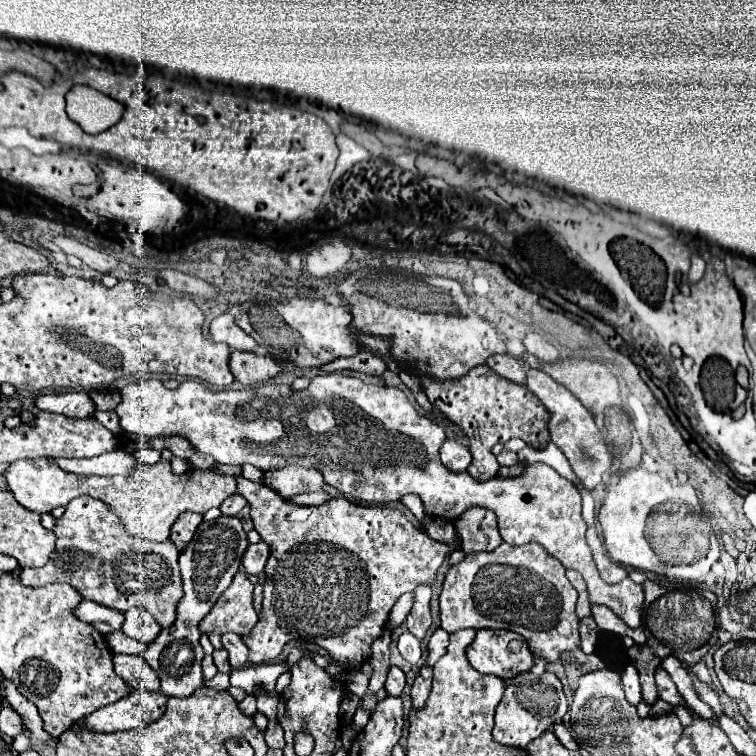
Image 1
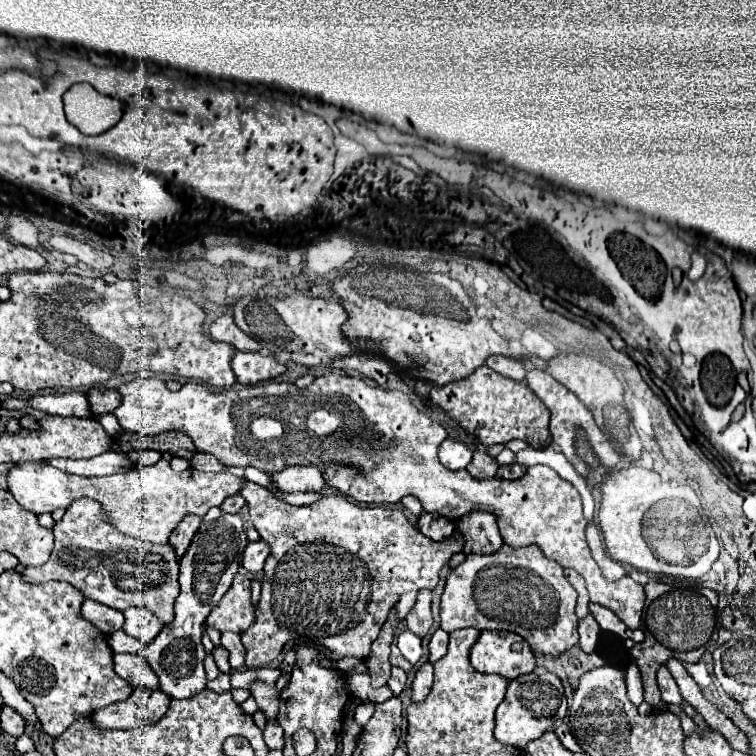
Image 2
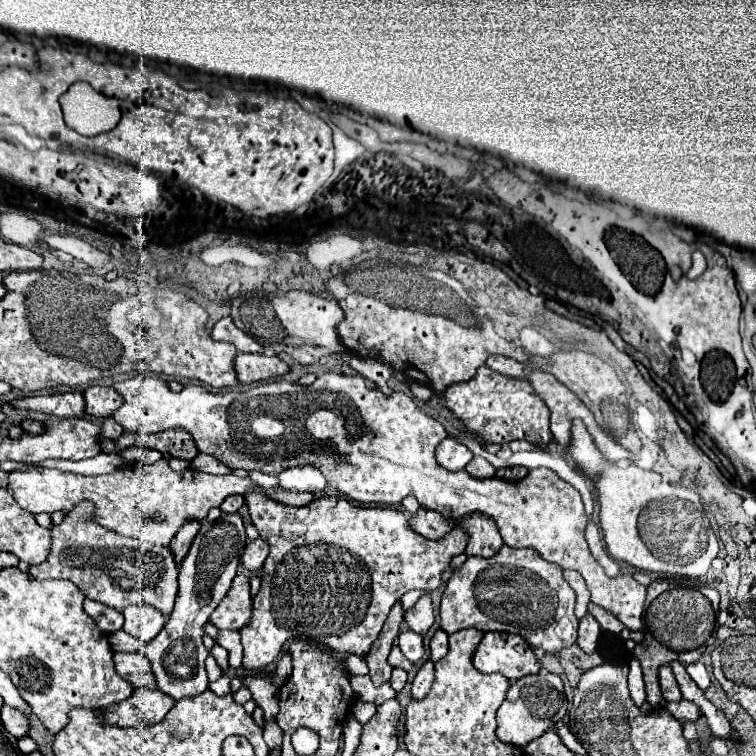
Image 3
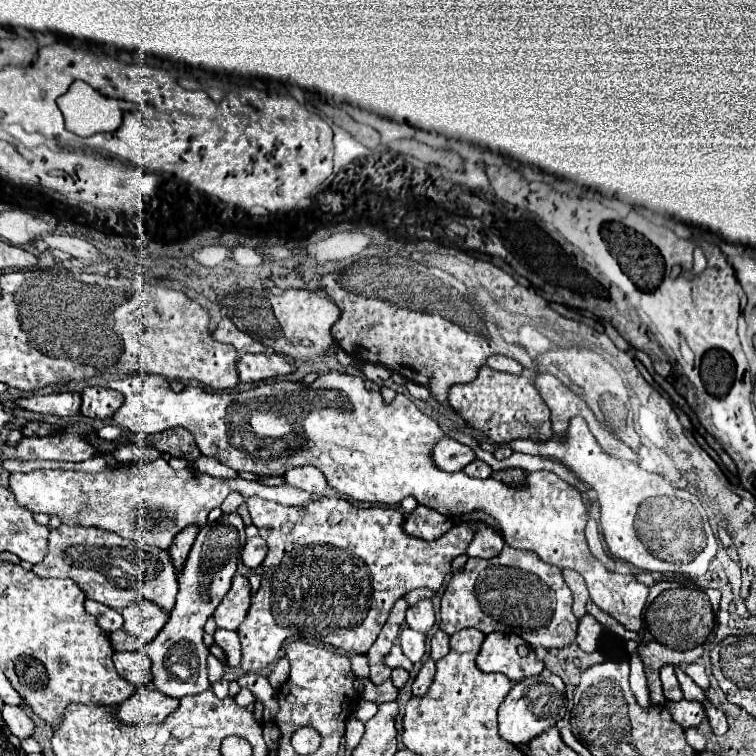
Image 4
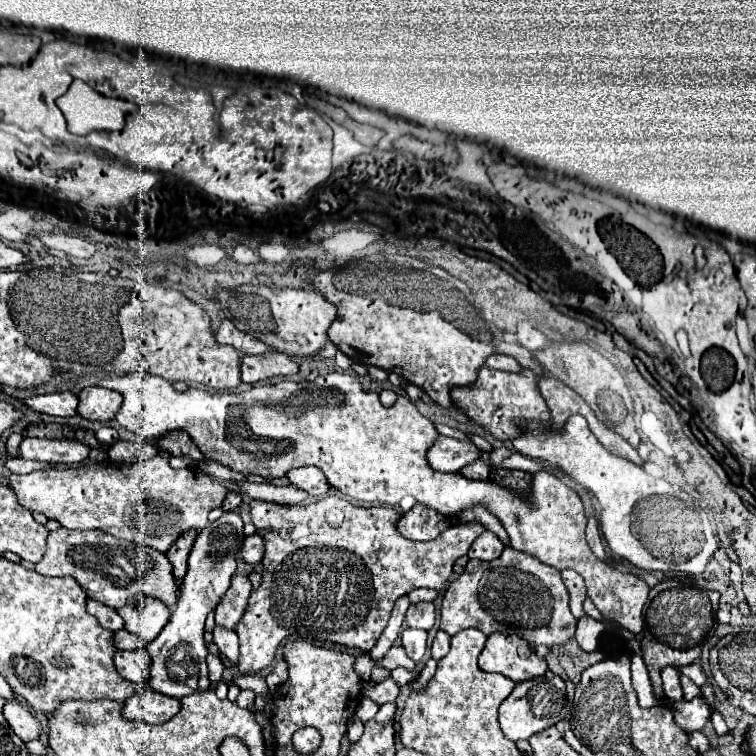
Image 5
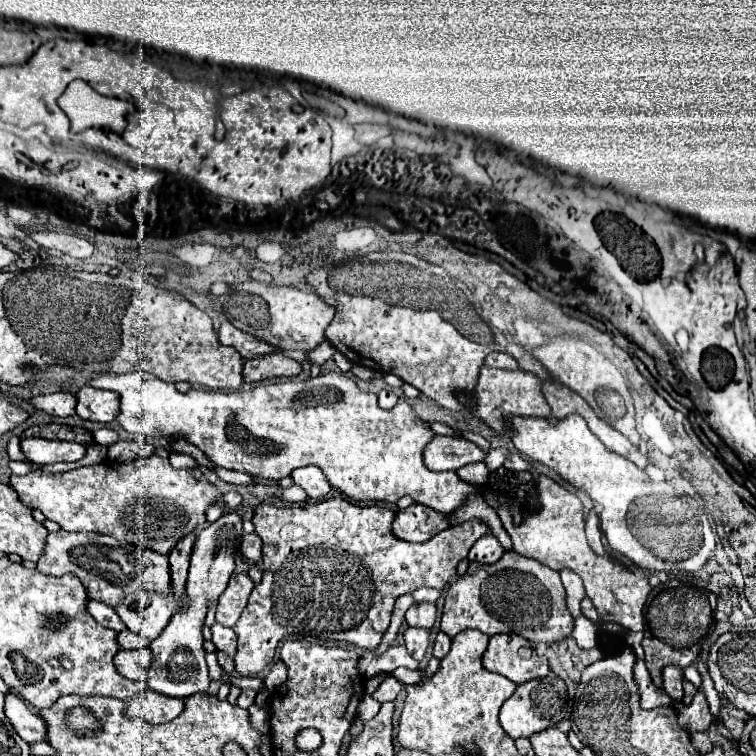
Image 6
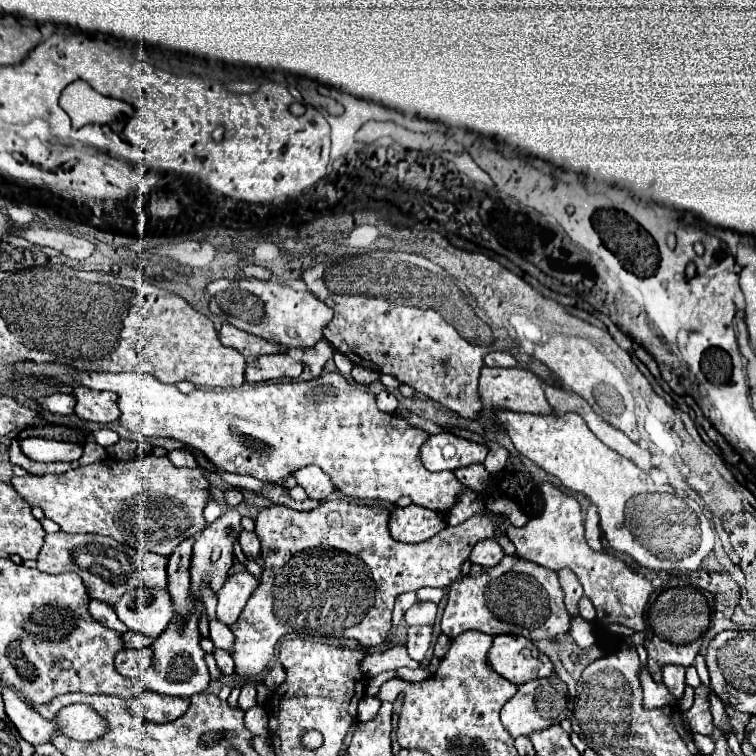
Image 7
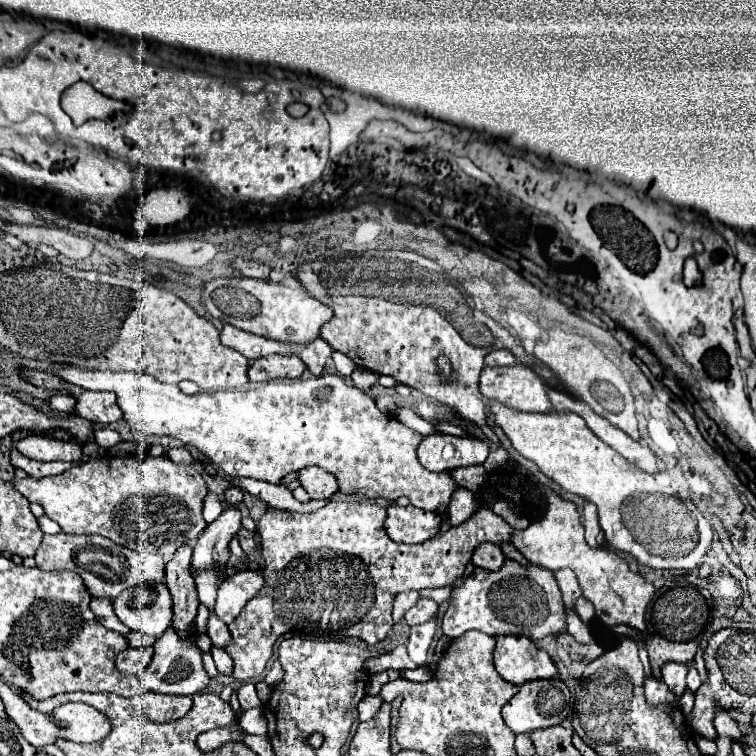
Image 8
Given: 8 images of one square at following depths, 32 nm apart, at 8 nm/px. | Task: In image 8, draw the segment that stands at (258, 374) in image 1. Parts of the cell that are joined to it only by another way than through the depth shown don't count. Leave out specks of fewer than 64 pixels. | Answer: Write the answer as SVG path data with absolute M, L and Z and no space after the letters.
M266 356L252 362L248 376L250 382L264 382L272 378L300 378L306 370L298 356Z

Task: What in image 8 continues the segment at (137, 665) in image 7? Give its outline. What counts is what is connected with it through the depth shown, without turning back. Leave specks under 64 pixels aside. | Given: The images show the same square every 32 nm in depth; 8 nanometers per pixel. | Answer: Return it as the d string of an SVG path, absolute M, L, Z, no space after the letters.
M148 646L148 648L128 648L128 650L124 650L116 656L116 668L124 674L138 676L150 664L152 654L154 654L152 646Z

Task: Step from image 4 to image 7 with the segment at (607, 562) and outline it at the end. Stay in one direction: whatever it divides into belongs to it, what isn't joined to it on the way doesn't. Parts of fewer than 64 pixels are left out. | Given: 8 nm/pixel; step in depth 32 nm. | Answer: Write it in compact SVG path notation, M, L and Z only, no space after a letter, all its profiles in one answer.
M590 504L586 508L586 516L584 516L584 528L586 528L586 542L590 548L602 552L604 546L600 542L600 524L598 524L598 510L594 504Z

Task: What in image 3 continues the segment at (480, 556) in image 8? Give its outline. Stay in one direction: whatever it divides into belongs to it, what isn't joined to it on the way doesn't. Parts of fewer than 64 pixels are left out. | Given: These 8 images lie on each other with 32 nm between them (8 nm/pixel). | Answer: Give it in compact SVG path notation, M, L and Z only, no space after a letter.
M462 520L460 526L470 536L470 542L466 546L468 556L490 558L504 546L494 520Z

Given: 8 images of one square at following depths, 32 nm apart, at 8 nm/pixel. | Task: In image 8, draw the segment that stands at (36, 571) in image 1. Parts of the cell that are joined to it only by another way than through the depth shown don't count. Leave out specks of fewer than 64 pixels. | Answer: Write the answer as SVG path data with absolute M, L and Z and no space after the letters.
M56 534L44 536L40 548L36 550L36 566L48 572L74 570L84 580L88 592L94 598L114 600L122 590L132 588L144 580L158 582L164 578L164 560L158 554L136 552L114 544L104 536L78 536L78 534Z

